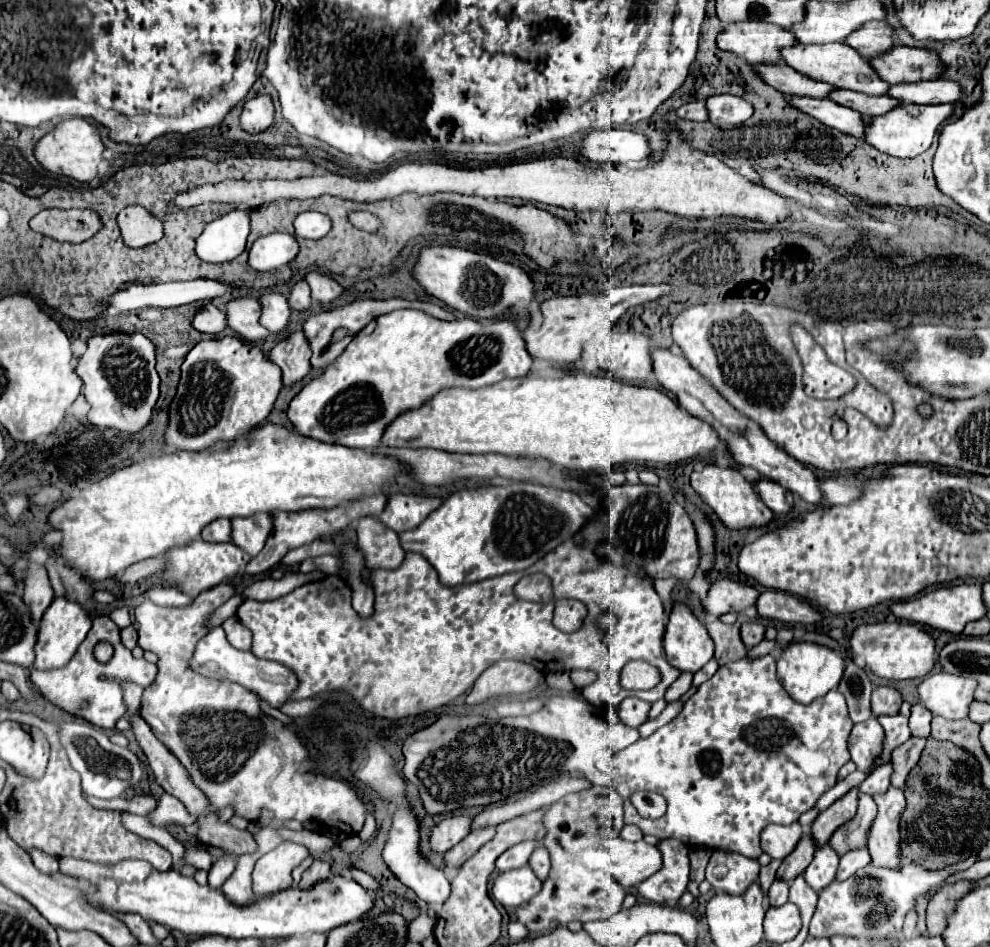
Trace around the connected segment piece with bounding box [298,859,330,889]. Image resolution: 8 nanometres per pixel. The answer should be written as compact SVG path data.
M316 859L316 861L310 865L310 869L306 869L306 871L304 871L302 881L298 883L298 887L300 887L300 889L314 887L316 883L324 881L328 875L330 875L330 865L328 865L328 863L324 863L324 861L318 861L318 859Z

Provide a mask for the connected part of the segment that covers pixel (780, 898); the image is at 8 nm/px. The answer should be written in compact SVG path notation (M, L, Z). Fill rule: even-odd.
M776 879L772 883L772 887L768 889L768 895L766 895L768 903L766 903L766 907L780 907L780 905L784 905L788 901L788 887L790 885L786 881Z

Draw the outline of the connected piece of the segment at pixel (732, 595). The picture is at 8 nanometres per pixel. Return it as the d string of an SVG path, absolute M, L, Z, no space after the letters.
M718 579L710 585L708 595L702 601L702 605L706 613L714 617L722 617L730 611L742 613L746 607L756 605L758 595L760 593L746 583L732 581L732 579Z

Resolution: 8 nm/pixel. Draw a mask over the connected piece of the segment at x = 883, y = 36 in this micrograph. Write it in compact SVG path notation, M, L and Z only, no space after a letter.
M866 23L860 27L860 31L852 31L844 43L848 43L848 47L856 49L866 59L876 57L892 49L892 29L886 27L886 23Z

